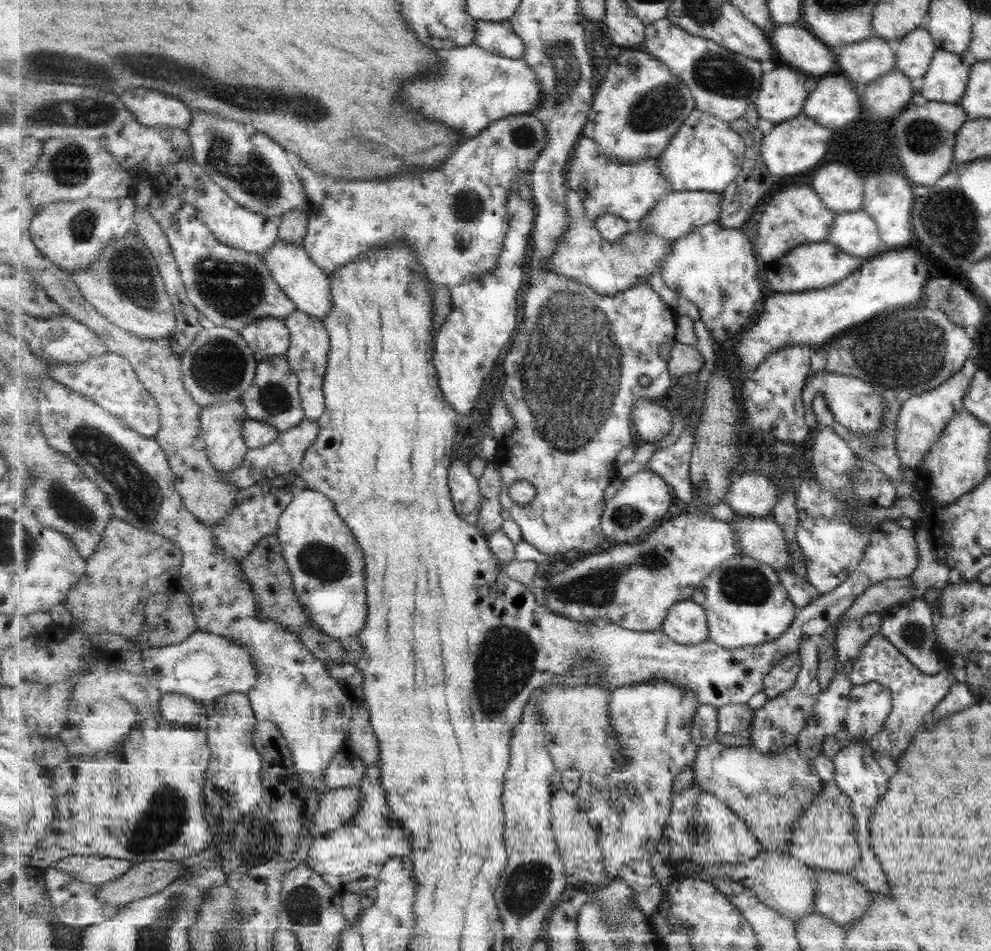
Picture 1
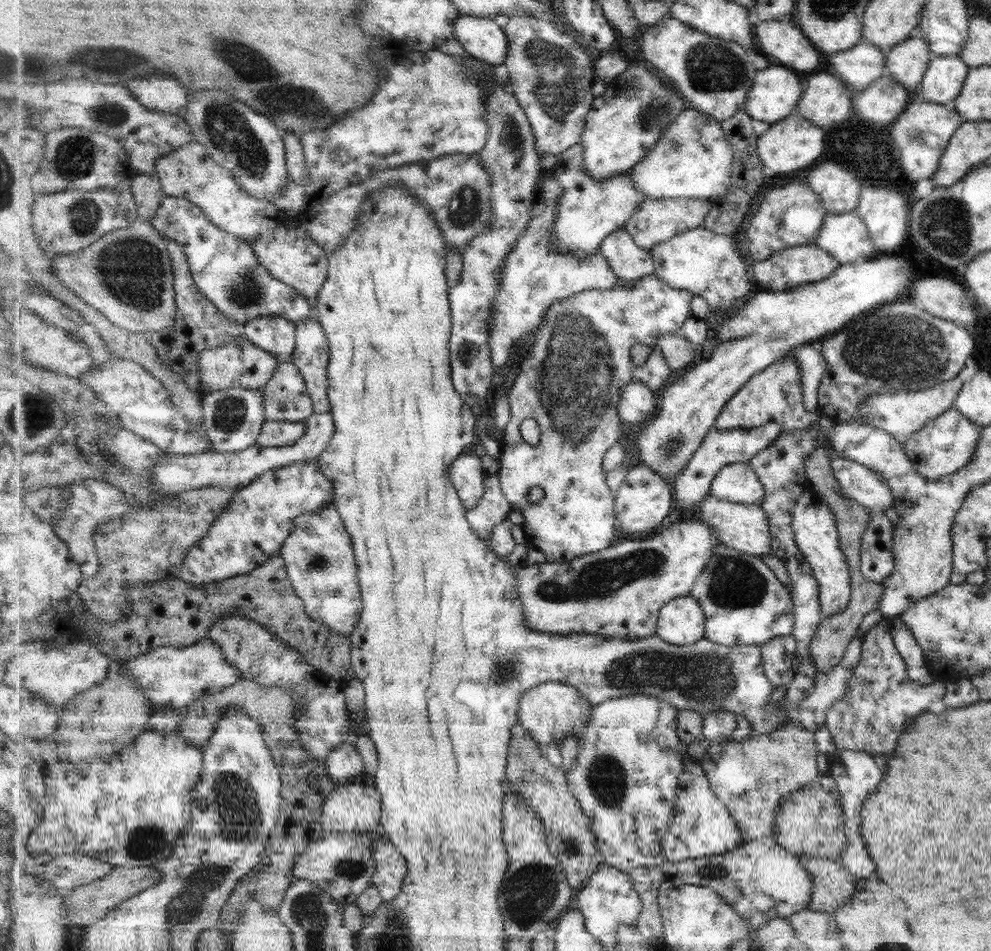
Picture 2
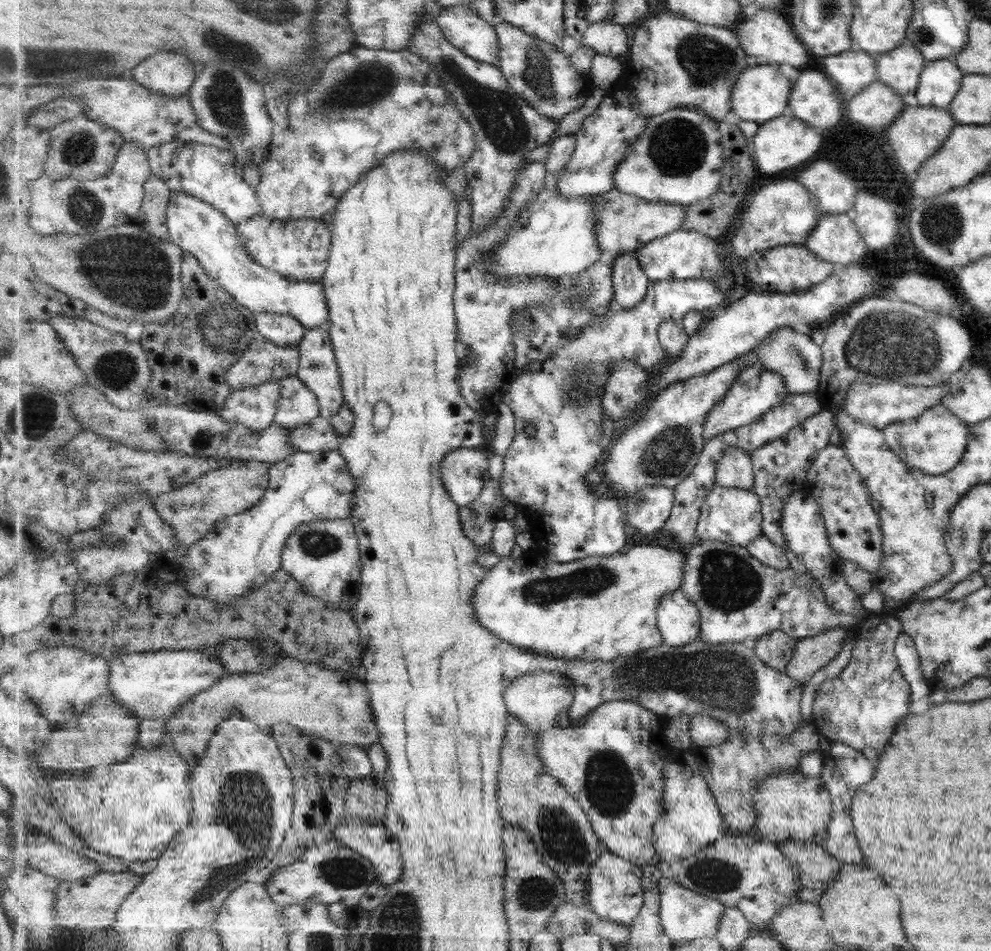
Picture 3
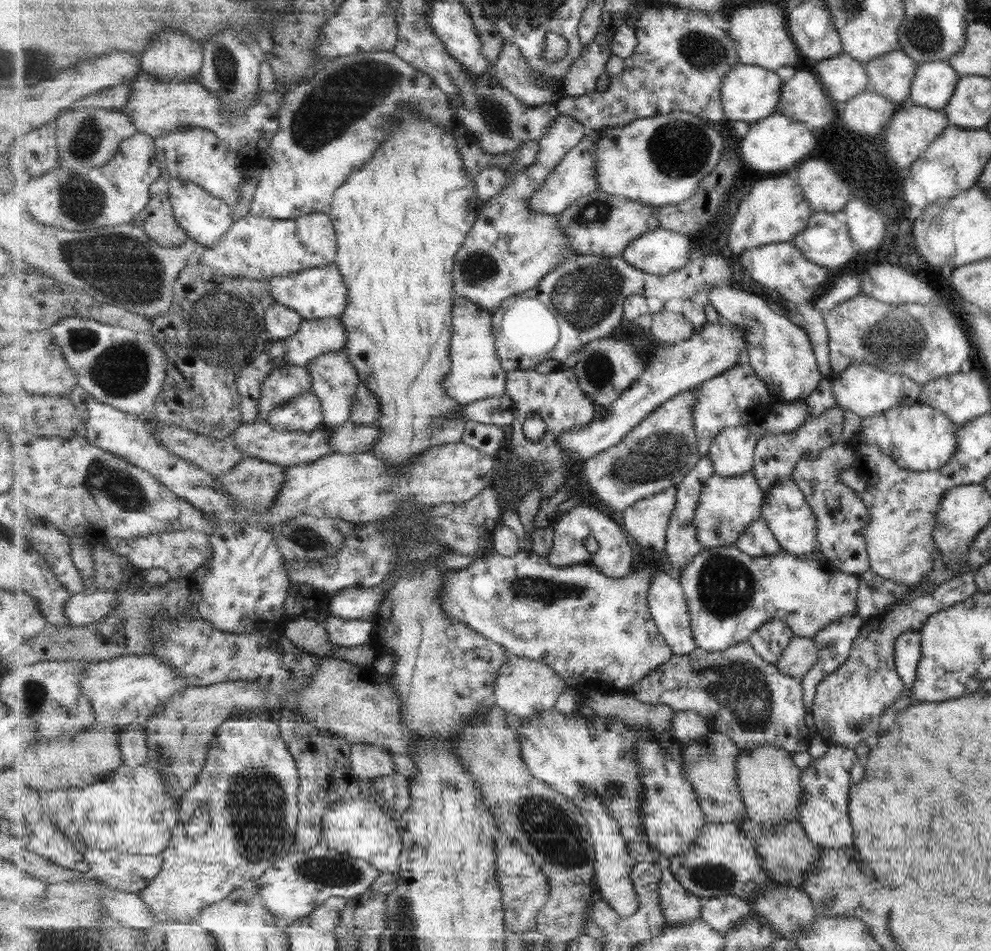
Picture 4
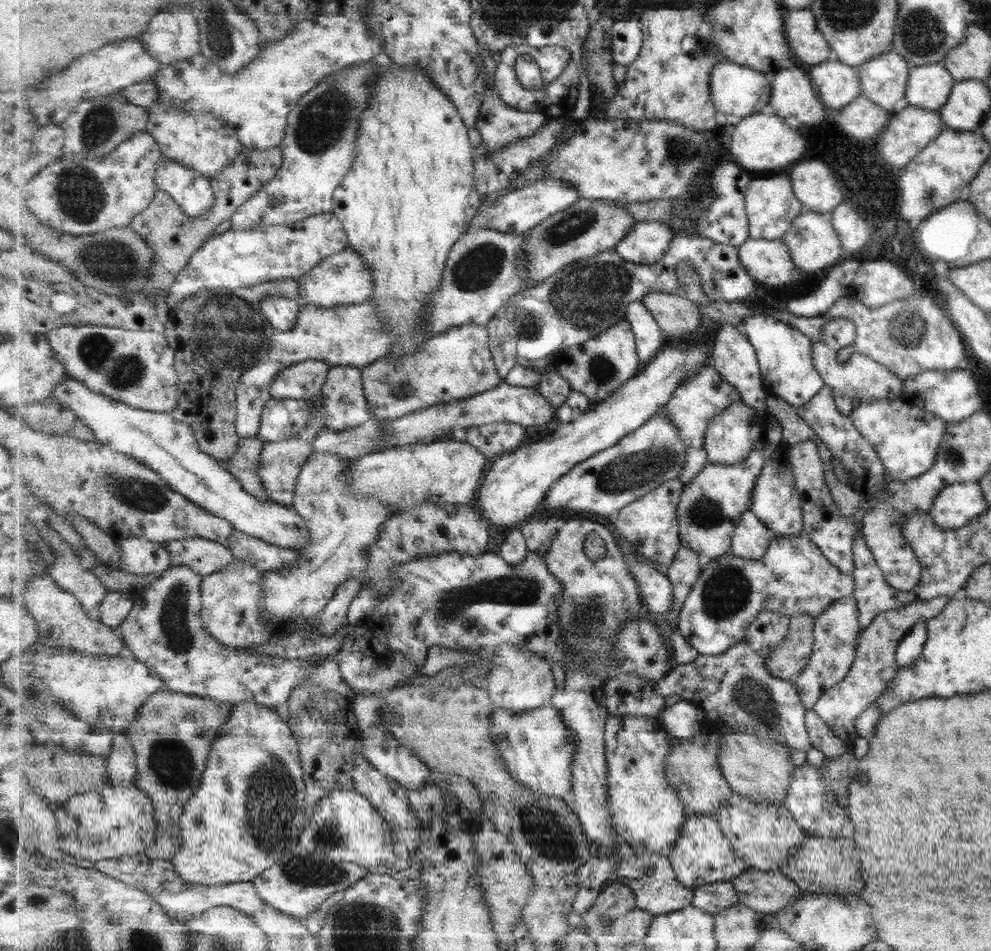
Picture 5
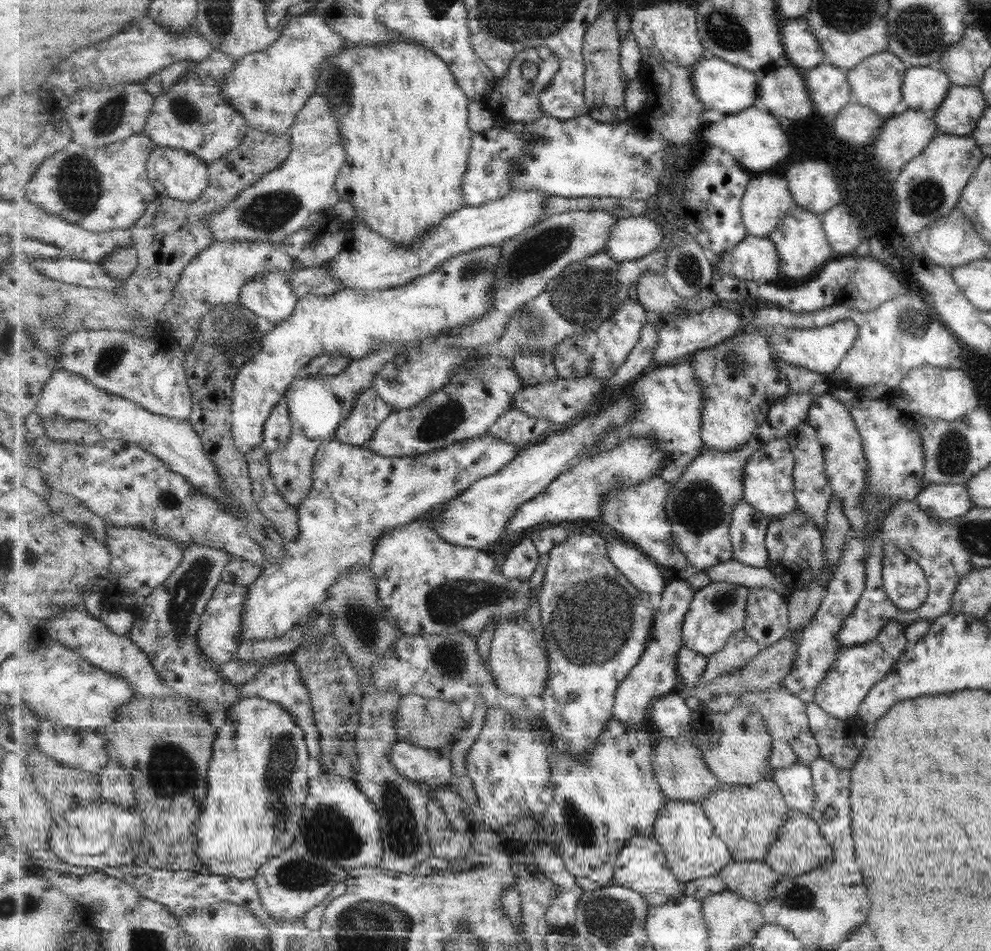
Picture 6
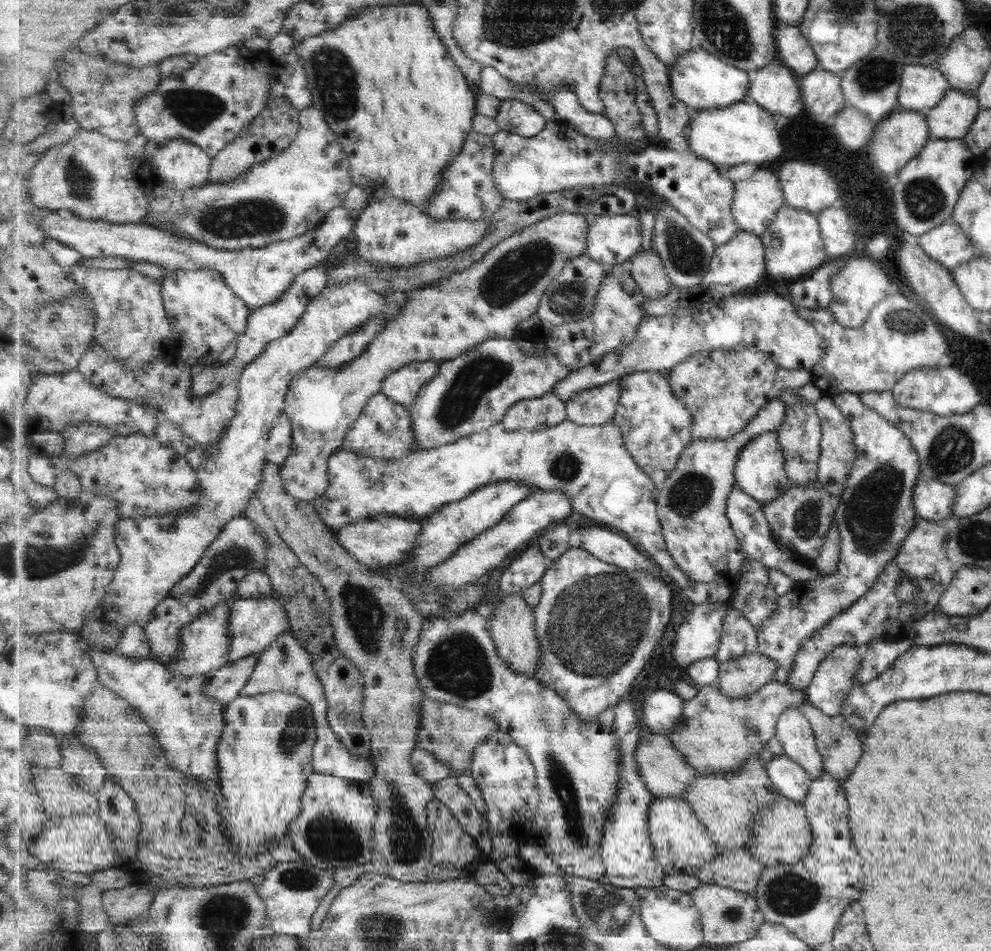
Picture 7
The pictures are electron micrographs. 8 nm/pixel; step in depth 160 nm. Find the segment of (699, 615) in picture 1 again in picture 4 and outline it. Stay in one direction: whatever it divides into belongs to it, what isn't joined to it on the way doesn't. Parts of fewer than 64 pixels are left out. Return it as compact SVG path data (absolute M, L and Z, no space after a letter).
M660 572L652 580L652 588L649 589L648 606L660 633L672 647L675 655L688 655L698 647L695 635L692 631L691 616L689 616L688 600L684 586L677 576Z

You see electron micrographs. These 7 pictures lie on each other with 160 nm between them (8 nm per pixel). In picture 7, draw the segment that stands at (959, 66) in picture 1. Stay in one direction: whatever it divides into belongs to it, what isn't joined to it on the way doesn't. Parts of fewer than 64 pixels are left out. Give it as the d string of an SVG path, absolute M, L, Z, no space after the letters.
M905 65L900 75L898 104L905 111L925 116L948 88L943 74L933 66Z

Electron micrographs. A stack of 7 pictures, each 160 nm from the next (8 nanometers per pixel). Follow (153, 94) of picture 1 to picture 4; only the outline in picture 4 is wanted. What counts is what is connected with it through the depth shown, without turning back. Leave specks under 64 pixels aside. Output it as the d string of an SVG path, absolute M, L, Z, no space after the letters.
M165 30L157 42L145 50L143 72L162 80L186 82L199 76L204 66L203 48L179 30Z

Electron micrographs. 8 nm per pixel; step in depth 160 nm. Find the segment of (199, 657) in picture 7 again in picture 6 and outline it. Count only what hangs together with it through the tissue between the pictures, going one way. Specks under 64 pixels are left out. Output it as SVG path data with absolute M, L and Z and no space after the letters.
M221 581L209 599L208 610L200 619L198 639L204 653L217 664L224 665L238 656L244 640L243 614L248 602L249 587L237 583Z

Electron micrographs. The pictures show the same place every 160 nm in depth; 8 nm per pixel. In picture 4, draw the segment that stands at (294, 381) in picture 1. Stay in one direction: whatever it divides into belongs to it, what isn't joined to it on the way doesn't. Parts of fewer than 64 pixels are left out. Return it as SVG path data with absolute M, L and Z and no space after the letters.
M307 391L270 412L266 422L277 430L311 432L324 422L324 407L313 391Z

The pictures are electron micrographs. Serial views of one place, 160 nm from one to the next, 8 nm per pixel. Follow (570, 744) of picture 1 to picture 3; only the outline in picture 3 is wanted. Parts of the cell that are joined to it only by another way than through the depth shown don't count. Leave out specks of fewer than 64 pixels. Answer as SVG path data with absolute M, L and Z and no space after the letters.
M535 670L531 674L516 678L505 693L511 714L520 718L521 722L533 731L557 727L559 712L570 708L575 696L576 684L569 677L560 672L549 672L548 670Z

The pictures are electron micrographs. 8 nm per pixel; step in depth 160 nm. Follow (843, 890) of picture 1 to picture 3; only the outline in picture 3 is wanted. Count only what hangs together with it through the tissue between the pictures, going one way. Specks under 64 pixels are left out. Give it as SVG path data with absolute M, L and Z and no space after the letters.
M793 840L782 850L786 850L789 861L796 866L798 875L800 876L800 900L805 902L816 903L820 900L821 894L828 888L830 882L836 878L836 874L840 870L841 863L834 859L832 855L825 851L821 844L811 841Z

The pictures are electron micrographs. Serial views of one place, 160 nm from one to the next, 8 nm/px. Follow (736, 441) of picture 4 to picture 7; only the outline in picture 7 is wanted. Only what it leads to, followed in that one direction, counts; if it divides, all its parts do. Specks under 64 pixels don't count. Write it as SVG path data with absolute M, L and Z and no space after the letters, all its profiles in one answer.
M748 346L739 350L703 351L685 359L669 373L674 393L684 400L692 414L692 437L694 440L705 438L731 438L741 432L760 413L768 402L779 399L786 388L801 388L812 380L812 374L805 369L787 370L780 367L771 355Z

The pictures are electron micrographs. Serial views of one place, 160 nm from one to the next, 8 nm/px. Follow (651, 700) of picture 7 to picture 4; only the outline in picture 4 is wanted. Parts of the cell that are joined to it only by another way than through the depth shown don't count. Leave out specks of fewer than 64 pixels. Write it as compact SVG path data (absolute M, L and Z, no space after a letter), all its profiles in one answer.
M675 710L671 732L685 746L691 745L701 736L711 737L711 724L704 717L693 710Z

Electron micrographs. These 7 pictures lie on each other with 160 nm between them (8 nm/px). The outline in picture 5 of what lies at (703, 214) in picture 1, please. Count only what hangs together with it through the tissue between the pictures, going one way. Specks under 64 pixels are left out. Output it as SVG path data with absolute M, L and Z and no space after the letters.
M580 198L562 213L549 217L526 235L528 282L527 287L537 286L571 262L595 257L605 251L613 251L630 232L636 221L630 212L616 202L605 199Z

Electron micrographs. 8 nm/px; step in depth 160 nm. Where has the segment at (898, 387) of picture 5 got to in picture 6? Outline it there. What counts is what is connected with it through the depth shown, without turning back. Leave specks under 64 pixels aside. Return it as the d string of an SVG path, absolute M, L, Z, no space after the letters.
M836 320L827 326L813 328L786 328L764 326L760 329L768 338L773 354L777 359L805 367L808 371L828 375L838 368L844 354L852 348L856 340L856 326L852 320Z

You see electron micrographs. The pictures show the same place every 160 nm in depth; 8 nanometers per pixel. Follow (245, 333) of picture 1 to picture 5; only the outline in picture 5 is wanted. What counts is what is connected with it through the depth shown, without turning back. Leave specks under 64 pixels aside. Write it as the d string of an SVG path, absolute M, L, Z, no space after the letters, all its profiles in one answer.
M270 294L261 302L266 318L271 323L270 330L287 332L295 328L300 313L301 301Z

